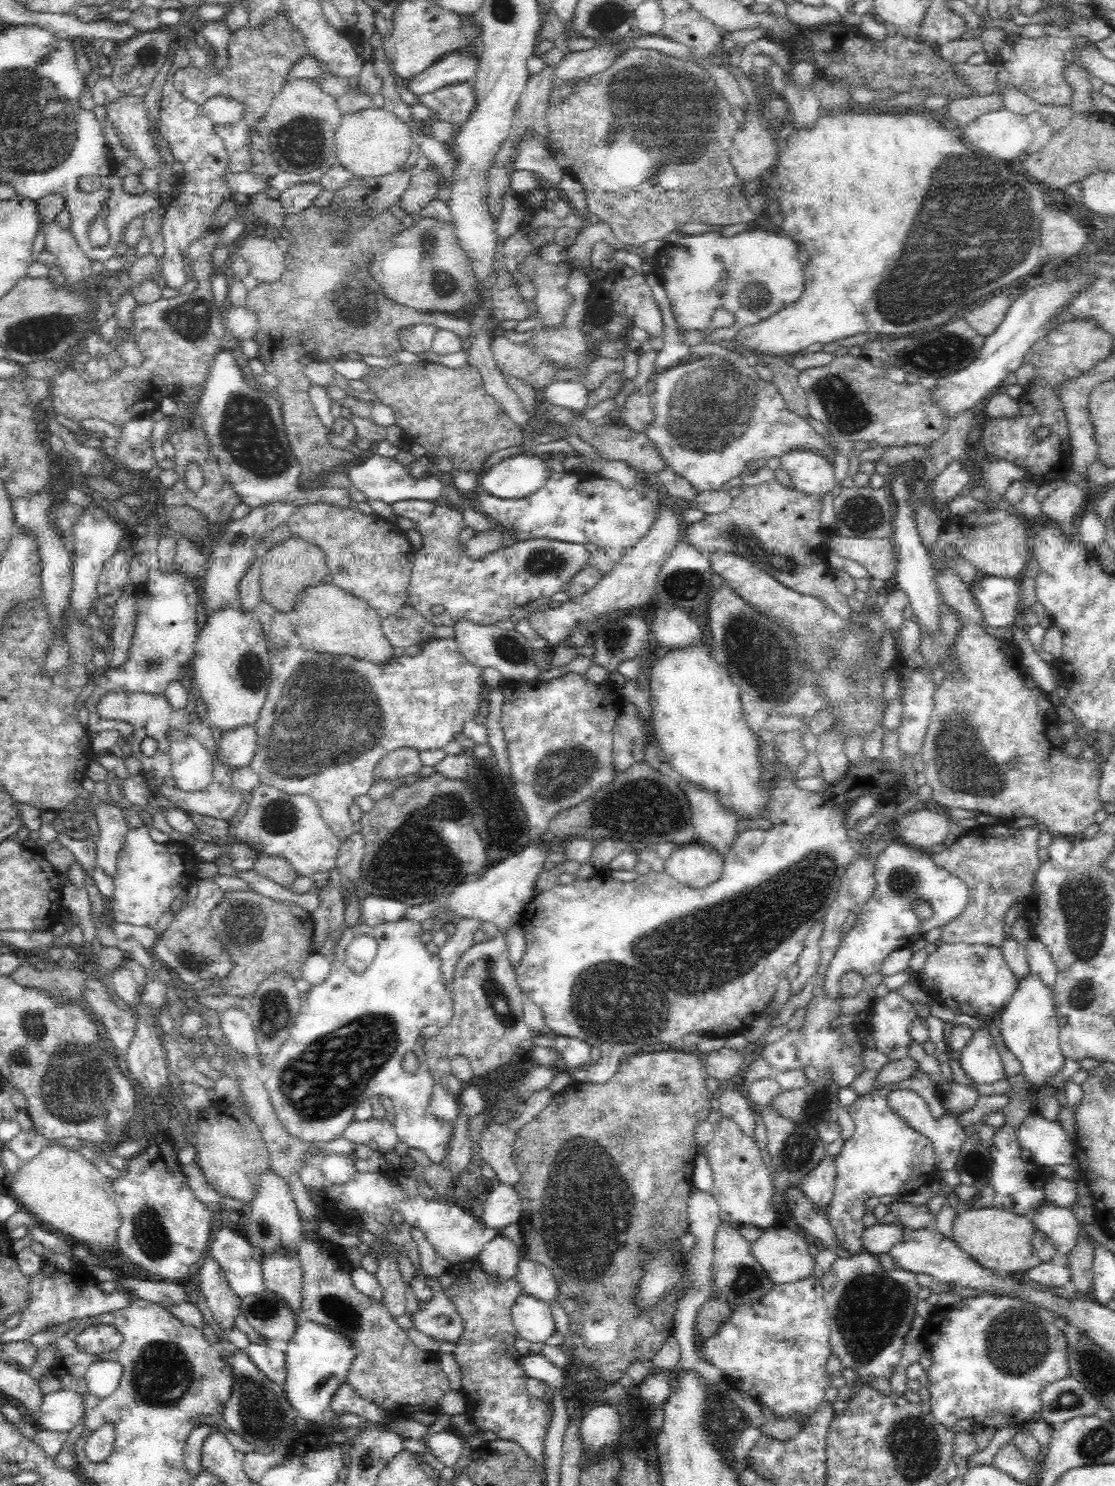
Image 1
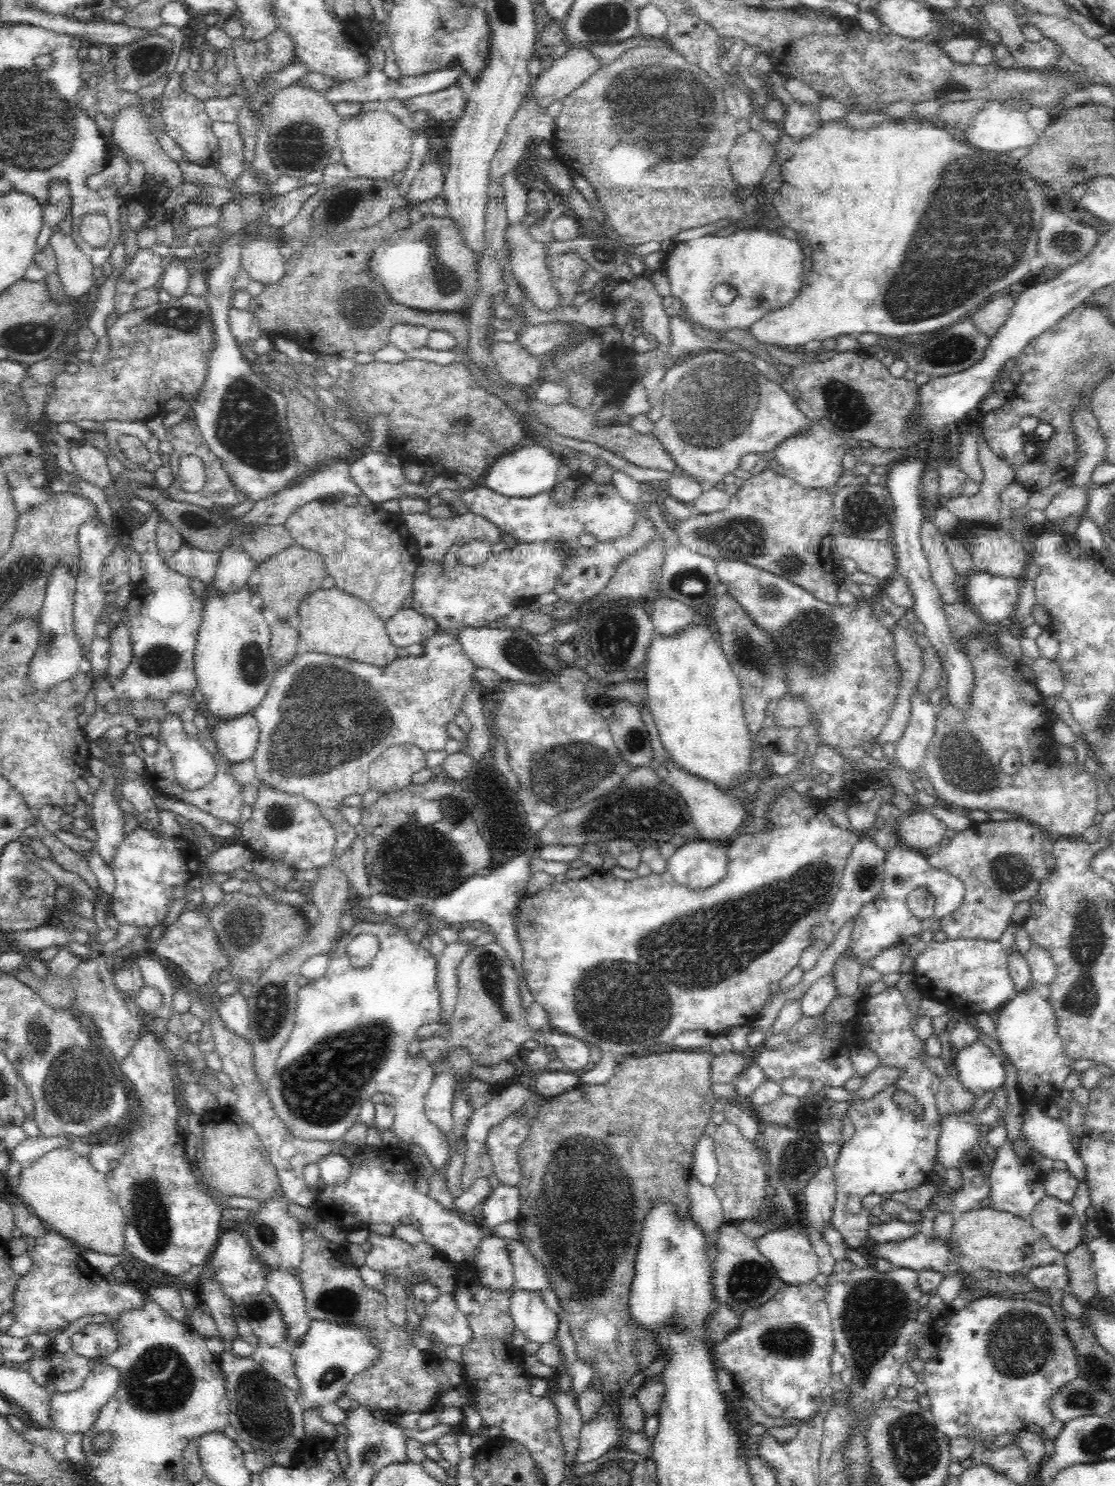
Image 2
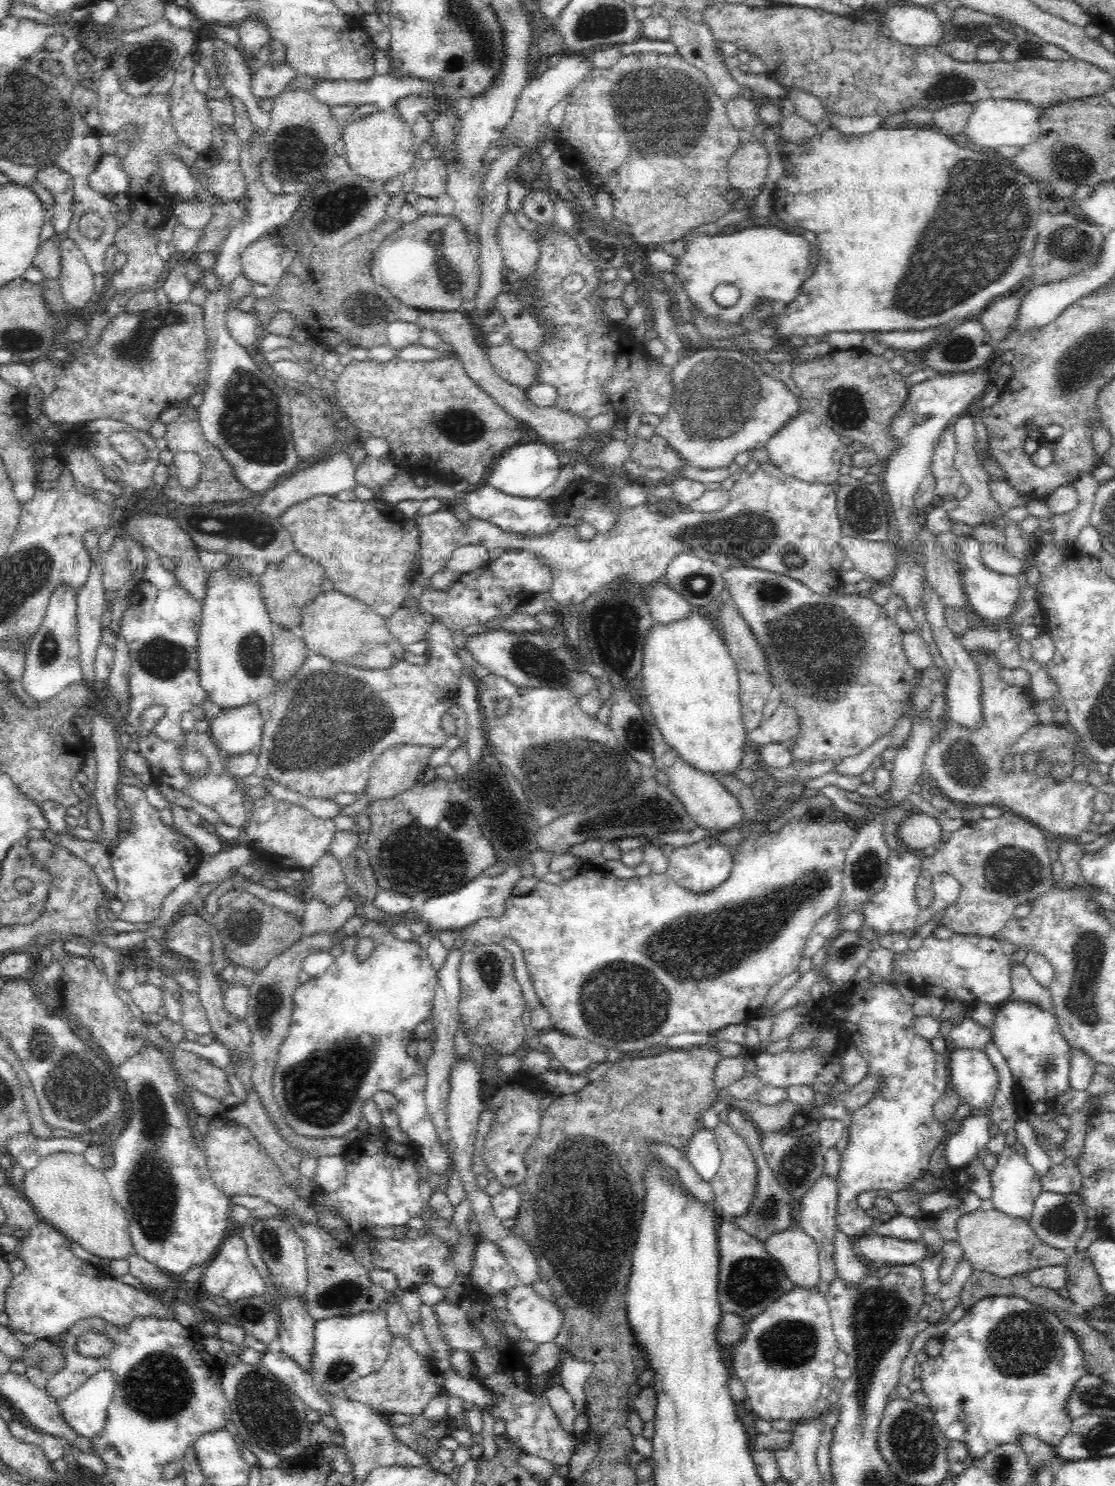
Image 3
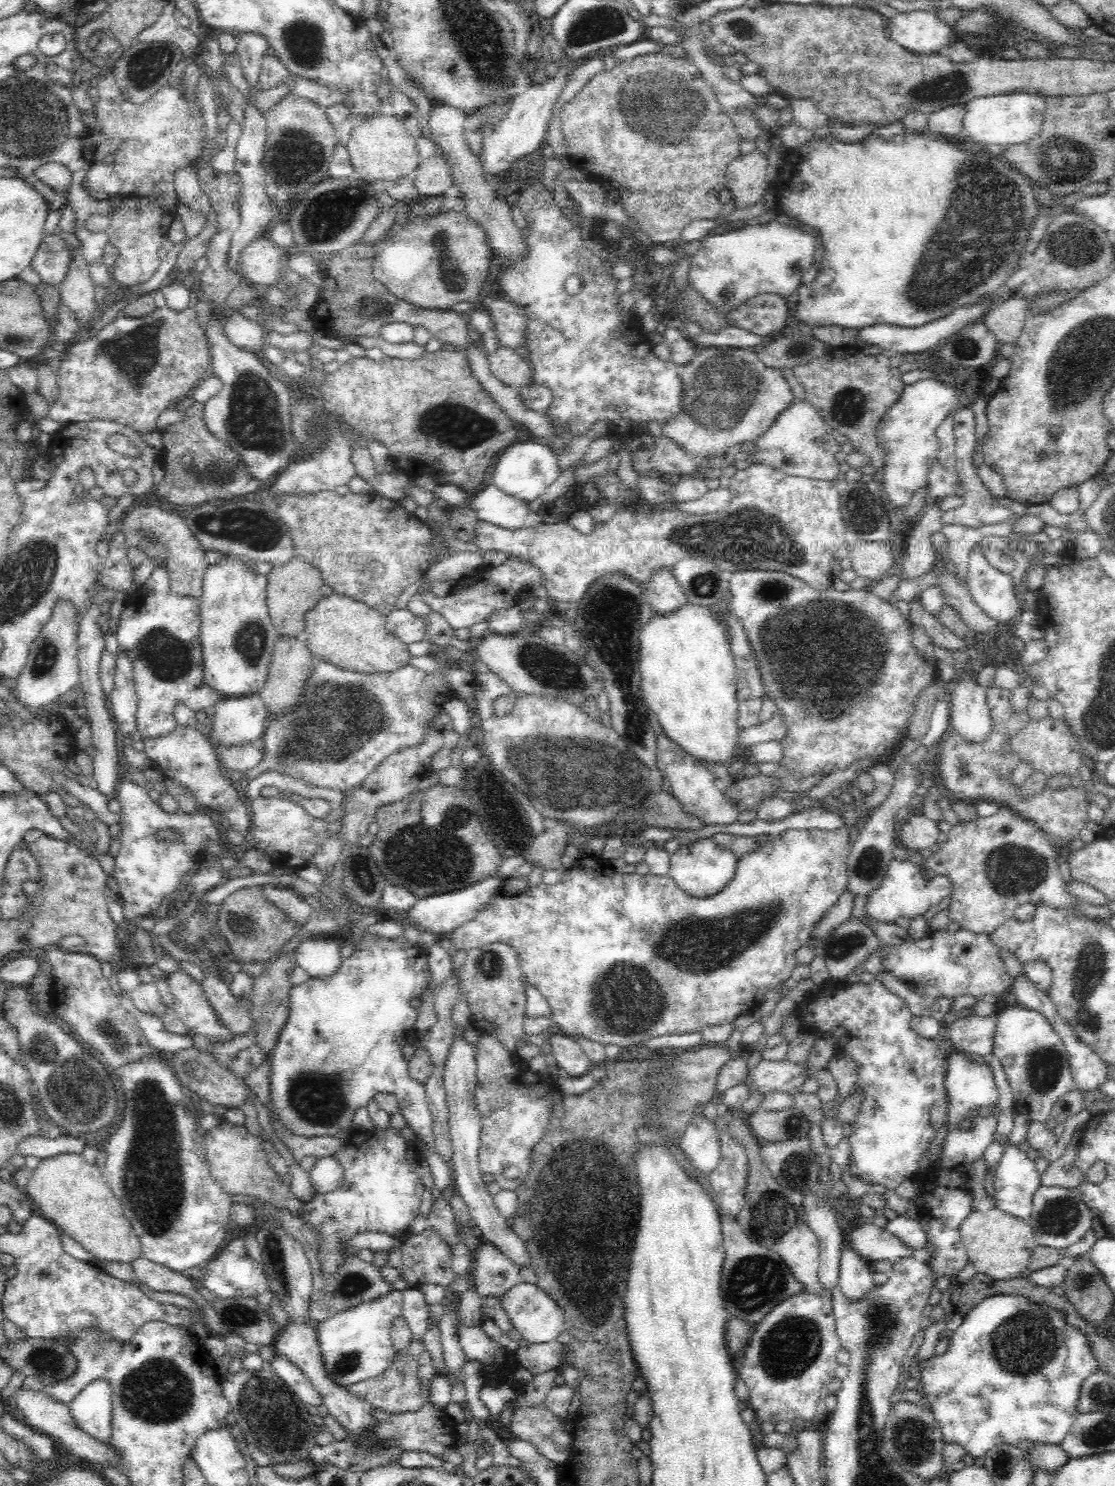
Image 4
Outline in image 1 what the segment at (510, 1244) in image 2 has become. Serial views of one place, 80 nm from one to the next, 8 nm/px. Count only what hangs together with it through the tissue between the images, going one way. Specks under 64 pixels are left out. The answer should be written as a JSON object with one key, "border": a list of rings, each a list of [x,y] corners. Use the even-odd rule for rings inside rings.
{"border":[[[524,1249],[518,1250],[518,1268],[514,1276],[520,1290],[544,1302],[550,1303],[556,1300],[558,1284],[556,1284],[552,1269],[530,1260],[523,1252]]]}

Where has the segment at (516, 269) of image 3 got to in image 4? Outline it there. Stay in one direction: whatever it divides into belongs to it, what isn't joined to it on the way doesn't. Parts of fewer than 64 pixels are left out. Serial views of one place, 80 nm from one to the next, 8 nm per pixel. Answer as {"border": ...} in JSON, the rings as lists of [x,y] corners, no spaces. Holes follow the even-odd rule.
{"border":[[[433,104],[428,114],[428,126],[425,134],[430,141],[438,147],[438,153],[442,154],[450,169],[452,169],[453,186],[460,192],[458,199],[462,201],[463,207],[459,207],[470,219],[482,222],[486,231],[490,247],[497,252],[500,264],[512,258],[518,258],[524,254],[524,230],[516,227],[511,216],[511,206],[504,202],[503,196],[498,197],[495,189],[488,184],[488,176],[483,174],[476,154],[469,149],[464,139],[463,124],[468,116],[464,111],[454,107]]]}

